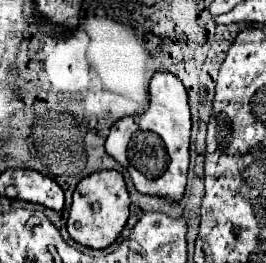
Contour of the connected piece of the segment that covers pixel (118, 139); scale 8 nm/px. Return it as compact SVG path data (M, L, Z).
M157 72L151 78L149 98L151 102L145 114L127 116L113 124L105 142L105 150L127 168L135 188L141 194L179 202L185 192L189 168L191 108L187 102L187 90L177 76L169 72Z

